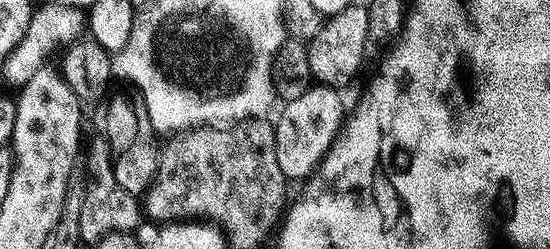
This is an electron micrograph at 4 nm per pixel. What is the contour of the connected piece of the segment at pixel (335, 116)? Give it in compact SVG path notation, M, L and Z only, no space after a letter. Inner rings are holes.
M311 86L307 92L300 94L300 98L285 101L283 108L286 109L283 110L282 117L274 124L274 137L276 138L276 162L280 162L280 170L286 175L287 181L299 180L302 182L313 176L318 170L318 165L333 146L334 139L342 131L344 112L342 116L342 100L338 96L341 95L335 89Z

